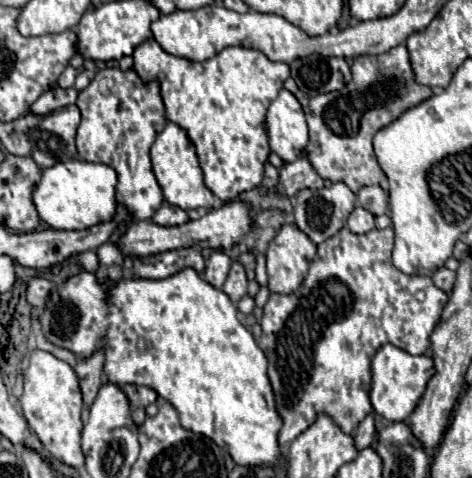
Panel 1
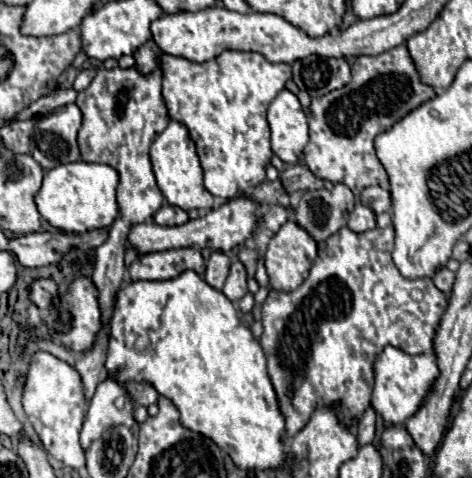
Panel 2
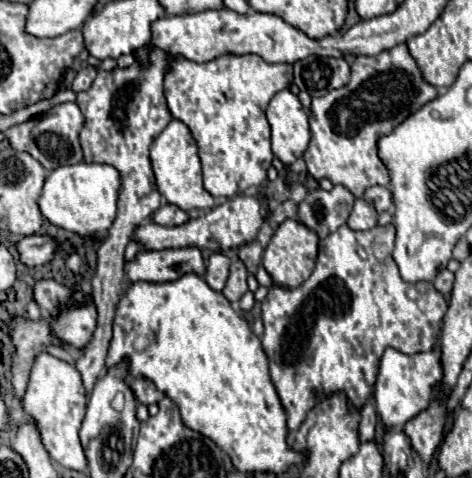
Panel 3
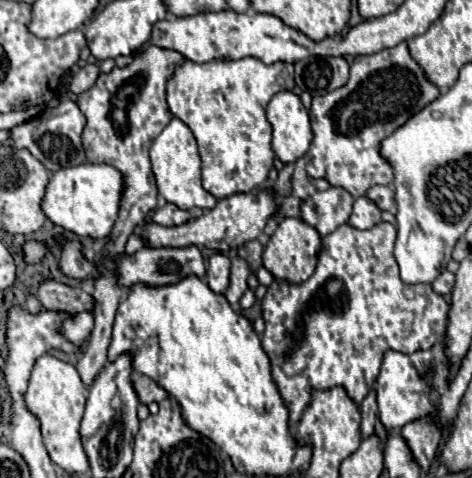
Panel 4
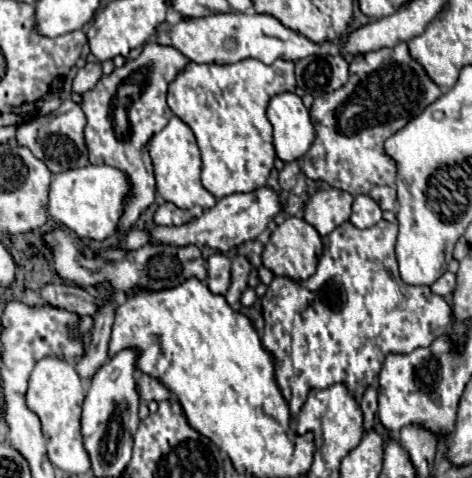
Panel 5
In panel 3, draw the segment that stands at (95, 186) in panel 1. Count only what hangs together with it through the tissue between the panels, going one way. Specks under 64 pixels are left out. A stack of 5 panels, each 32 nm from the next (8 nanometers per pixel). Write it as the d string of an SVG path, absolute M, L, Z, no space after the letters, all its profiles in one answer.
M74 164L60 166L50 172L44 182L42 196L38 200L40 212L54 224L64 230L70 230L78 236L96 236L104 238L116 220L116 202L120 190L120 174L108 164Z

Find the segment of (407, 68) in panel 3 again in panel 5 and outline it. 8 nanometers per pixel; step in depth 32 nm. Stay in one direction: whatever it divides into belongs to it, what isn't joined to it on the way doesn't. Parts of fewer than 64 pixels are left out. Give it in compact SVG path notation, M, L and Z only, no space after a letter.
M404 42L394 48L356 54L350 62L350 80L336 92L316 98L310 108L318 136L302 158L304 174L332 188L346 190L352 196L368 194L380 184L392 186L396 180L396 162L384 152L384 142L404 128L408 120L424 112L440 94L440 88L416 64Z

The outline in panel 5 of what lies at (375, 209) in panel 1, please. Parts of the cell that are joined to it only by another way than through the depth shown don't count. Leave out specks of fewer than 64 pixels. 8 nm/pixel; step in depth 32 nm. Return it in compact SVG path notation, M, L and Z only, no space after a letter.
M376 186L370 196L380 204L382 210L396 210L396 190L392 186Z

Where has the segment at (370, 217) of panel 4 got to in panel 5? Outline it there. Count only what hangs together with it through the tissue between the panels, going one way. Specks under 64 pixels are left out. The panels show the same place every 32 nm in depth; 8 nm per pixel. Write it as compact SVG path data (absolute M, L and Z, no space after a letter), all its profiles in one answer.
M366 194L356 196L356 198L354 198L354 204L352 204L350 222L352 222L356 228L370 228L370 226L374 226L378 220L382 220L382 210L380 210L380 206L376 204L376 200L372 200L372 198L366 196Z

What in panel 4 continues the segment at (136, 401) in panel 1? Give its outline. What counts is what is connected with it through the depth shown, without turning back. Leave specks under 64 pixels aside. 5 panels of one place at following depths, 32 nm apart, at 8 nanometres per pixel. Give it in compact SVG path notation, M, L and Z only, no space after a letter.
M134 374L134 388L138 392L140 402L150 404L150 402L160 402L164 398L168 398L168 392L164 392L164 388L160 388L152 378L144 376L144 374Z

